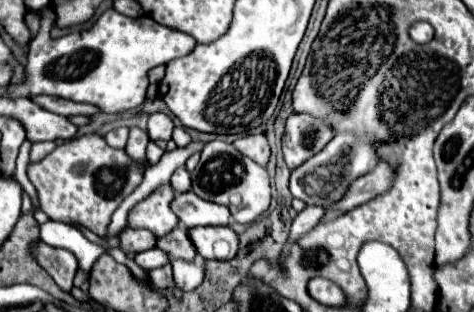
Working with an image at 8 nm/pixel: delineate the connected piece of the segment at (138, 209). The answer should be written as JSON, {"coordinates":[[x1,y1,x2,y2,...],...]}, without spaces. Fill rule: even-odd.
{"coordinates":[[163,184,157,190,153,190,145,200,137,202,127,216,129,228,145,228,153,232,157,238,165,236,177,226,177,216,171,212,169,202,173,200,175,192,171,184]]}

